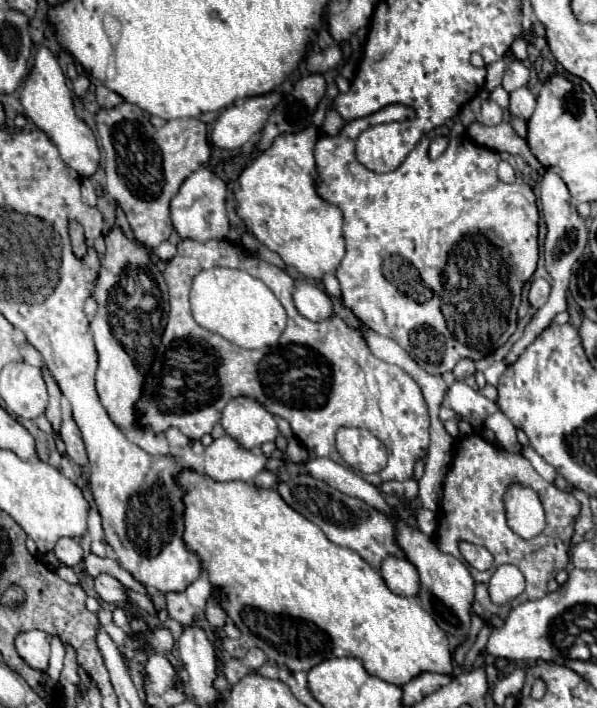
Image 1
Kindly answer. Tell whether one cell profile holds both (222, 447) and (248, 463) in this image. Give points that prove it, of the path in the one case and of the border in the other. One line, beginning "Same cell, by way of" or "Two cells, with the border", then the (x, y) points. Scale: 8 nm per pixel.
Same cell, by way of (234, 457)

